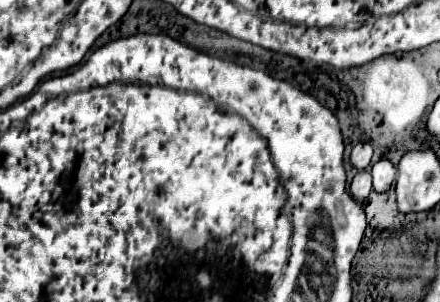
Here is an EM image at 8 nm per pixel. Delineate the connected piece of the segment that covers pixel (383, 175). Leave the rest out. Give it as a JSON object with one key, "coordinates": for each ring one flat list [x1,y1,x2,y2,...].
{"coordinates":[[381,159,371,167,371,175,373,175,373,189,383,193,391,187,391,183,397,177,397,169,389,159]]}

